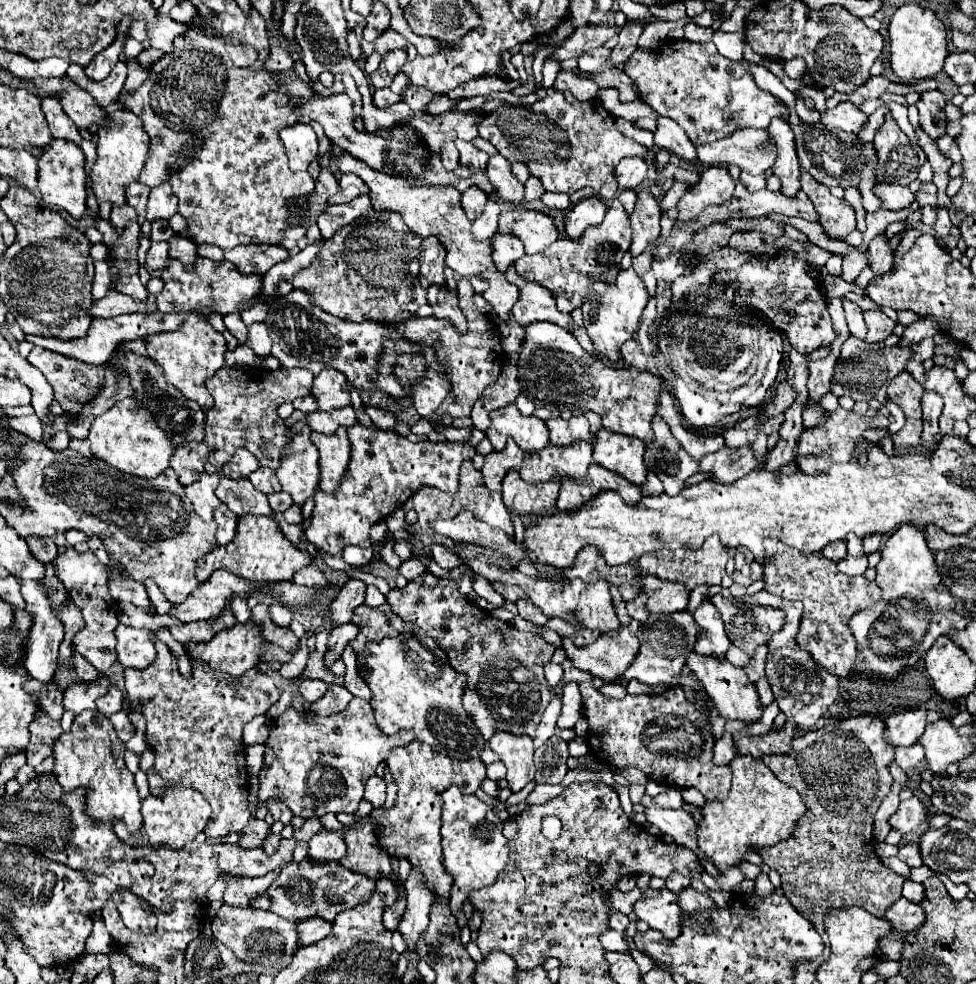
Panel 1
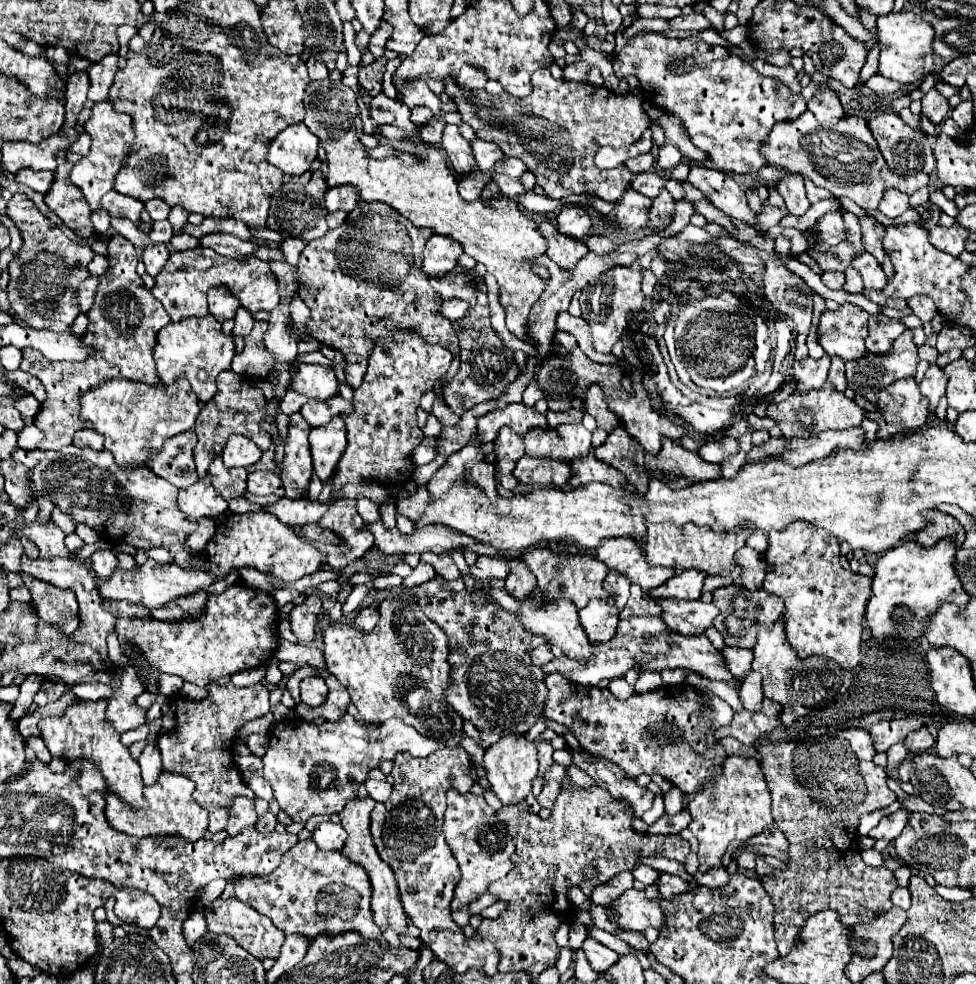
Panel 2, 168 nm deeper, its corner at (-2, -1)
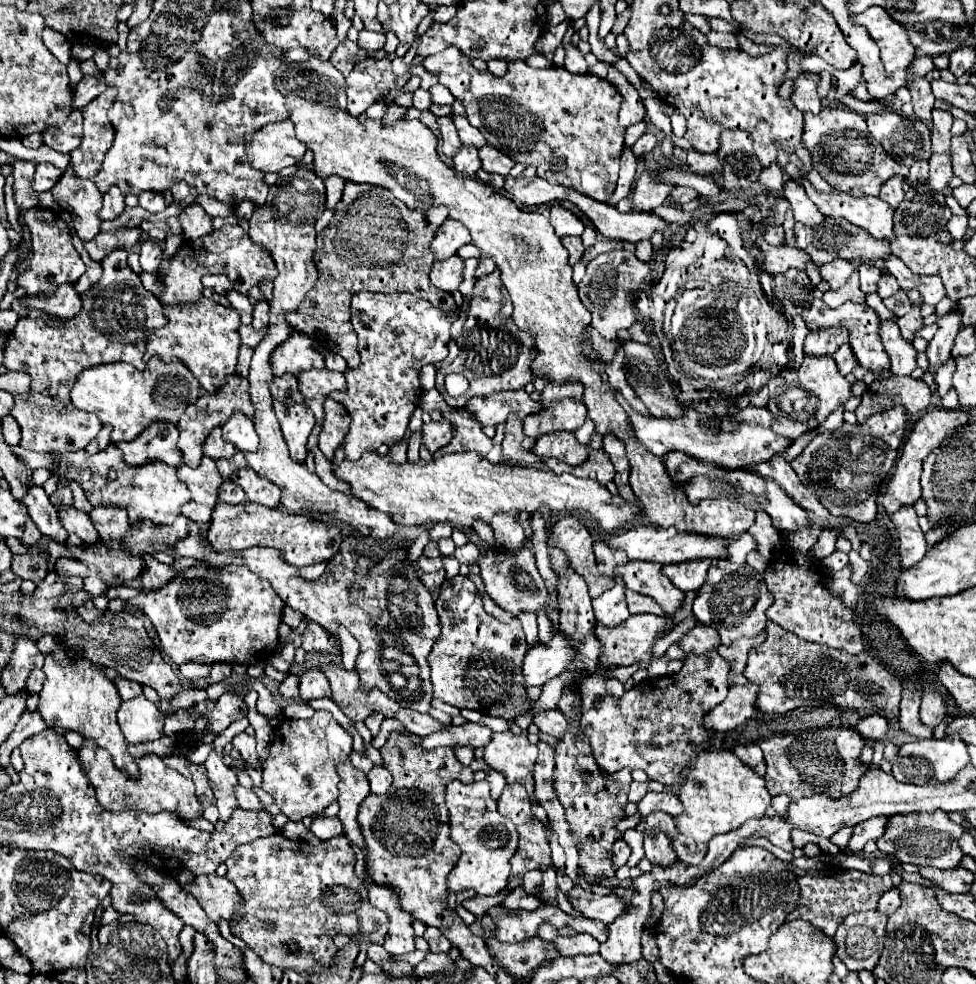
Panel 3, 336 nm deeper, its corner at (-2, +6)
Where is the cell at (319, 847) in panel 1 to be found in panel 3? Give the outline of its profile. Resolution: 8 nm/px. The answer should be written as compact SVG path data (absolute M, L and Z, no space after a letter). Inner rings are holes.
M316 817L316 819L312 821L310 831L312 831L318 839L326 841L326 839L332 839L332 837L336 837L336 835L342 835L342 823L340 823L338 817L332 817L332 819L330 819L330 817Z

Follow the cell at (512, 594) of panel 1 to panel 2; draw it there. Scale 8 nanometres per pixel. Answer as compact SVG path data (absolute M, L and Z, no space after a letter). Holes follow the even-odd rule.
M478 556L476 564L470 566L470 576L480 580L492 580L492 578L506 578L506 560L494 556Z

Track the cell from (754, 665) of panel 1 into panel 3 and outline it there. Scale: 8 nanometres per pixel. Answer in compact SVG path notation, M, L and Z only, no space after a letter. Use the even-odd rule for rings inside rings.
M698 625L692 631L688 631L682 639L680 639L680 647L688 653L694 655L706 655L712 653L720 647L720 637L718 631L714 627L706 627L706 625Z

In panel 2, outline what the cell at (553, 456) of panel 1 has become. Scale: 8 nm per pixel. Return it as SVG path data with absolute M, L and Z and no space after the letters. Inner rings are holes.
M562 424L554 430L530 430L524 436L526 454L534 458L574 460L588 456L592 434L582 424Z

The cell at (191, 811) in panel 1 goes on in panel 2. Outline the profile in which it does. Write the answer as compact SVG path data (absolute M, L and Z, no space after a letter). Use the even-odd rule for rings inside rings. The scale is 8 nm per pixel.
M162 772L156 780L156 784L146 786L144 796L148 800L146 810L130 810L126 802L122 802L116 794L110 794L106 788L106 818L112 828L130 834L130 836L152 836L152 834L172 834L182 836L186 840L200 840L208 826L208 814L206 810L192 798L194 782L190 782L186 776Z

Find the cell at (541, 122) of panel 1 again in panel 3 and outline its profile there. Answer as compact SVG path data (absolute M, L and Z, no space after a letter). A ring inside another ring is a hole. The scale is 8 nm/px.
M450 47L438 55L430 55L424 59L422 65L426 67L426 71L434 73L440 85L448 87L450 93L466 107L468 121L482 131L490 145L510 155L518 163L536 167L538 177L546 179L550 185L564 185L598 201L608 201L612 197L618 181L618 161L624 147L626 127L618 123L618 111L624 99L610 81L600 79L592 73L574 75L564 67L534 69L518 61L508 63L508 71L504 77L496 77L488 71L482 73L474 69L468 57L458 51L458 47Z

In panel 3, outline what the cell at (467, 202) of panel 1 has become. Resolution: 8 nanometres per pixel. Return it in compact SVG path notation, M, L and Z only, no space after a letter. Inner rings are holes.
M464 145L458 151L458 155L454 155L454 169L464 177L476 177L480 167L482 167L482 163L480 163L476 147L466 147Z

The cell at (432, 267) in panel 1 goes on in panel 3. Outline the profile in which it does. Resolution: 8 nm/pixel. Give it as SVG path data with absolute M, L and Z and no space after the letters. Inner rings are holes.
M446 219L442 227L436 231L430 243L430 251L434 255L434 261L444 261L466 243L470 243L470 233L466 231L466 227L462 227L462 223L458 221Z

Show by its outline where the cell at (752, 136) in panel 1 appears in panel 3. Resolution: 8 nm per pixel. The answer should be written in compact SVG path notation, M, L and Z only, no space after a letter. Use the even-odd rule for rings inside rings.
M824 107L818 115L804 115L802 143L810 151L814 169L826 181L830 181L832 187L854 197L876 197L890 177L908 177L908 167L896 163L890 155L886 155L886 151L882 151L882 145L870 135L866 127L864 115L856 111Z

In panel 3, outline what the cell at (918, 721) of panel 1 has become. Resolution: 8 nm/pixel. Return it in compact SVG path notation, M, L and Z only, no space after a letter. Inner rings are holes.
M872 713L872 715L864 717L864 719L856 725L856 729L864 735L866 741L878 741L878 739L882 739L882 737L888 733L890 721L888 721L884 715L880 715L880 713Z

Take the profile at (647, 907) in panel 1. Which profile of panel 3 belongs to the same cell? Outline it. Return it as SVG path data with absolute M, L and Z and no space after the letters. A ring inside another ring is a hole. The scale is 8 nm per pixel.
M574 887L570 891L570 903L574 909L578 909L584 917L588 919L598 919L604 923L612 923L614 919L618 919L618 915L626 913L632 903L624 897L618 895L596 895L596 893L588 893L582 887Z

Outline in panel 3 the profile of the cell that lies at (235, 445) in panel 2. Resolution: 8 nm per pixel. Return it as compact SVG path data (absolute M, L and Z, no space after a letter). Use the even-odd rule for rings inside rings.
M238 413L238 415L232 415L224 425L222 425L222 435L228 443L232 443L238 451L244 451L244 453L254 453L258 451L258 435L254 431L254 425L252 421Z

